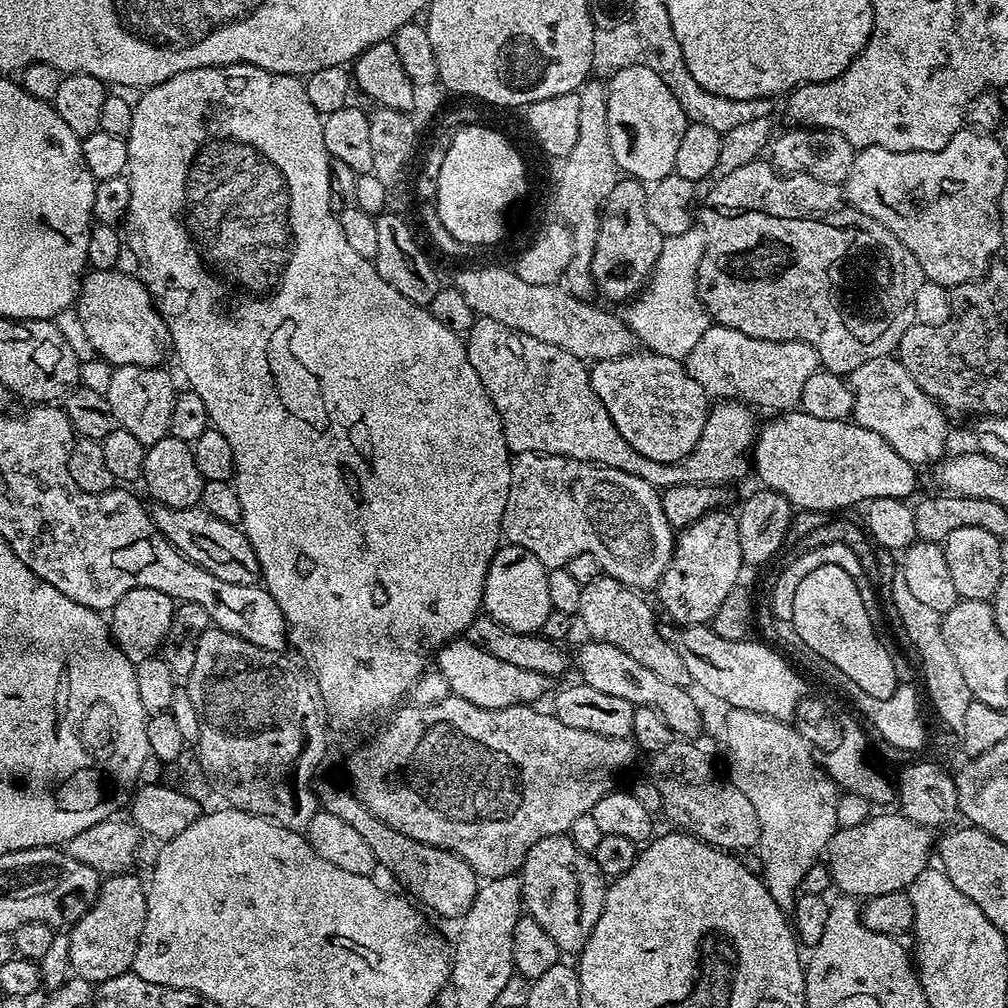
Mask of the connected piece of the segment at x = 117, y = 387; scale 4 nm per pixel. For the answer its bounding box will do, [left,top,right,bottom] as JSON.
[106,364,178,446]

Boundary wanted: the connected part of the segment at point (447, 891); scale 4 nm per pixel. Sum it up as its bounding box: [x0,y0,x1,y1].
[318,784,478,918]

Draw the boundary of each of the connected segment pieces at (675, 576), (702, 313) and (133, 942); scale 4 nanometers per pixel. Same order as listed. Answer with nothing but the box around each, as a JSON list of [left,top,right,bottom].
[[658,511,745,625],[622,226,710,361],[69,874,148,986]]

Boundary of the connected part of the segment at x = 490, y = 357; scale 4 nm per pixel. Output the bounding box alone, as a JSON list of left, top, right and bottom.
[466,316,758,490]

